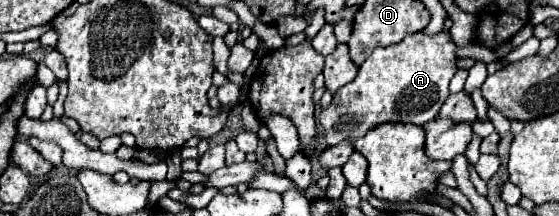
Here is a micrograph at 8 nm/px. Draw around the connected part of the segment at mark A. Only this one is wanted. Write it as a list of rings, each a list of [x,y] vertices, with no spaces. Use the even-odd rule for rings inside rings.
[[[446,30],[440,32],[440,38],[424,38],[422,32],[416,32],[398,44],[376,48],[360,66],[358,76],[338,88],[332,104],[322,108],[320,124],[326,144],[334,146],[342,140],[362,138],[368,130],[386,122],[426,124],[434,120],[450,94],[448,84],[458,70],[454,50],[456,44]]]

